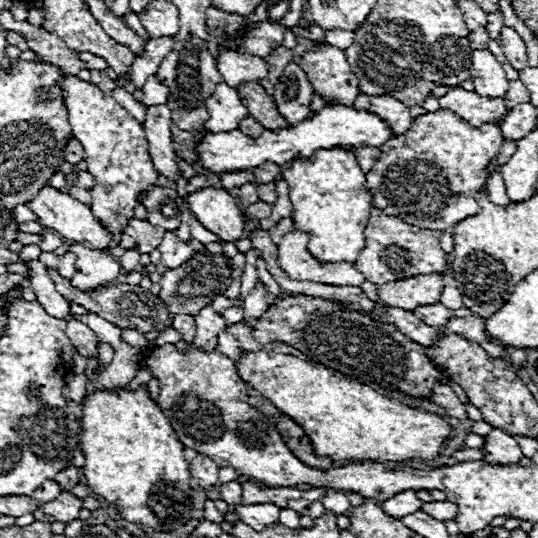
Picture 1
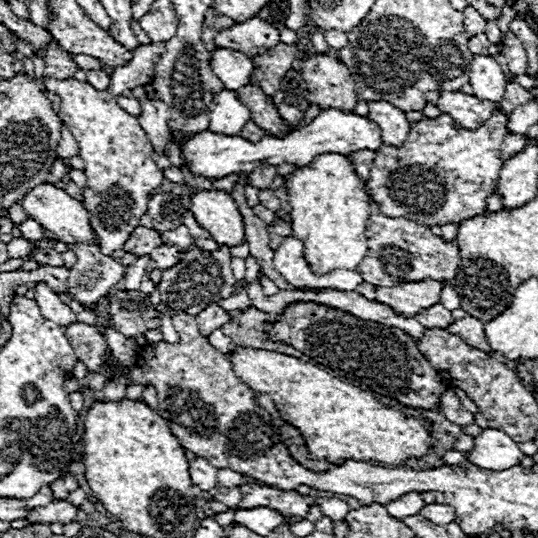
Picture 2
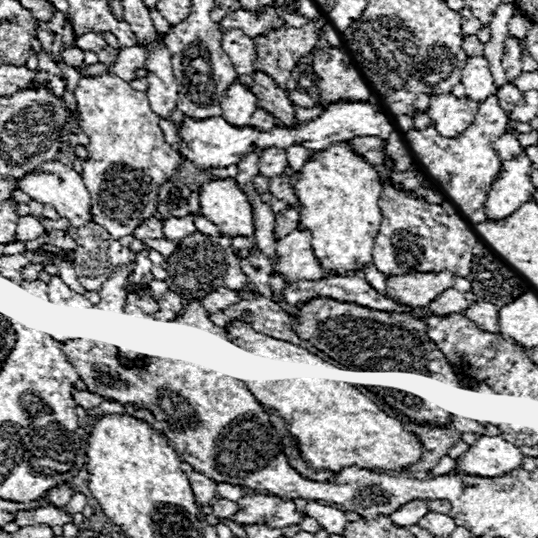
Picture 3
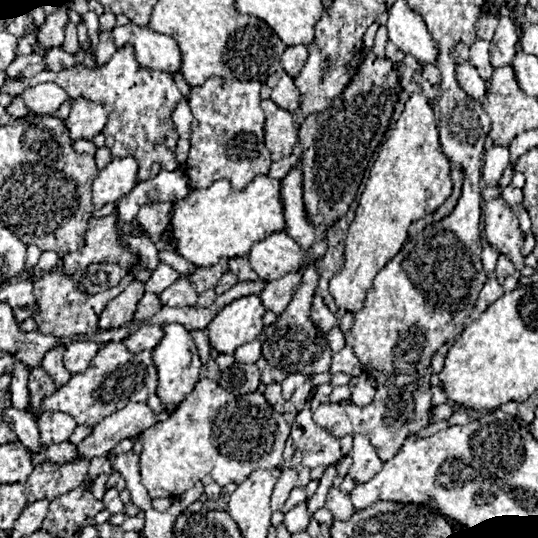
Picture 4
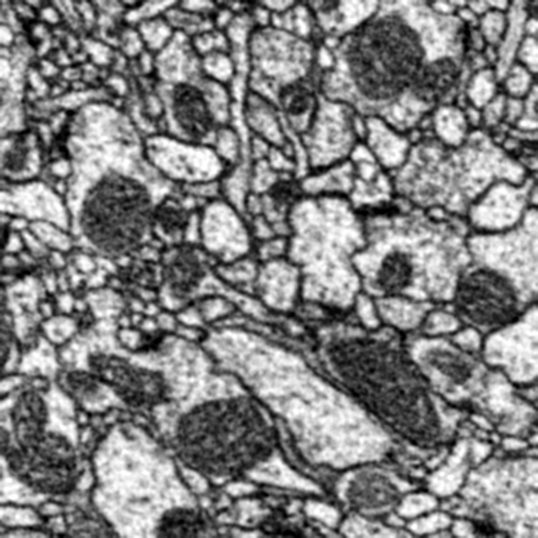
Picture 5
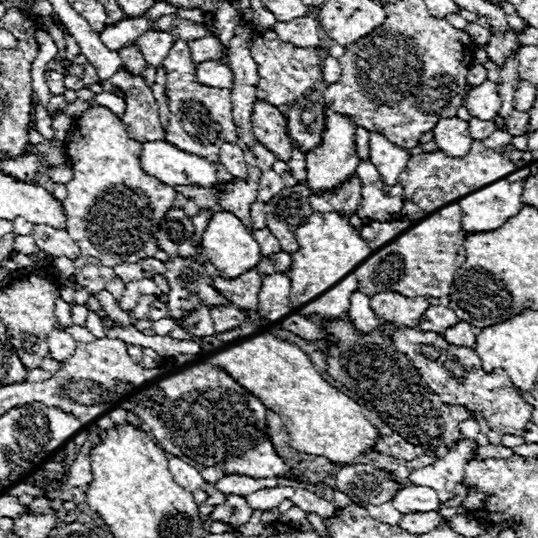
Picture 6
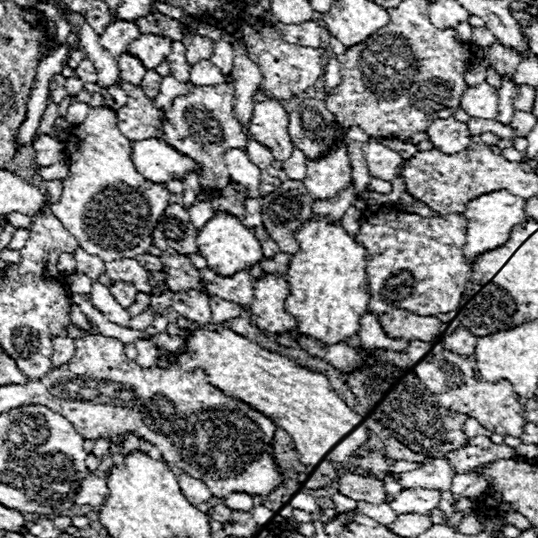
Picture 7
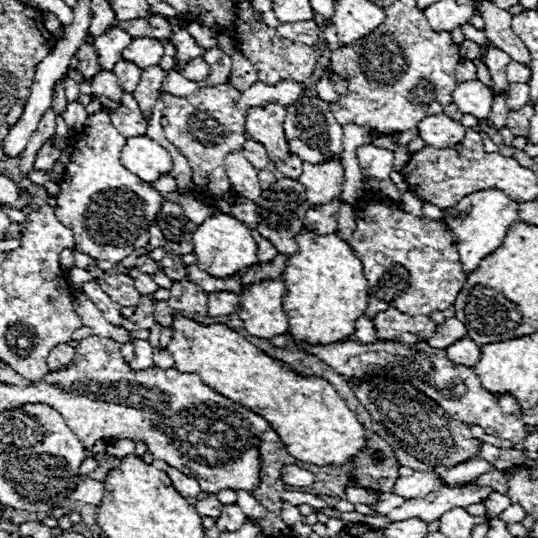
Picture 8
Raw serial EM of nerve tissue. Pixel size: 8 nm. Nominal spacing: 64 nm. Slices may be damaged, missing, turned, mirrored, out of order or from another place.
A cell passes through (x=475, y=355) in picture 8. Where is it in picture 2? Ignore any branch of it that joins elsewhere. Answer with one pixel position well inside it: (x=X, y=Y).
(x=471, y=330)

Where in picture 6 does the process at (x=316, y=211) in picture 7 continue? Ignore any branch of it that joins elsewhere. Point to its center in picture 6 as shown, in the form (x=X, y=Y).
(x=347, y=198)

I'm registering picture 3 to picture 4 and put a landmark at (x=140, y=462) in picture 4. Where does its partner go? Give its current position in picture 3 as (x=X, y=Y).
(x=119, y=82)

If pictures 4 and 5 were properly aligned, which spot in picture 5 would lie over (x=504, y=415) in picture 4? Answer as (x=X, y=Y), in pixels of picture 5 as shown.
(x=78, y=469)

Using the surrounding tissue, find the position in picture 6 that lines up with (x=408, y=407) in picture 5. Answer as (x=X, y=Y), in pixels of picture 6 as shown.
(x=404, y=401)

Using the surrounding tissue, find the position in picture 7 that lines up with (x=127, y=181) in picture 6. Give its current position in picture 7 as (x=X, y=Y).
(x=125, y=177)

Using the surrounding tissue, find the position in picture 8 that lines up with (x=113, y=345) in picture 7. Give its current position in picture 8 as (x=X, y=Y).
(x=109, y=341)

